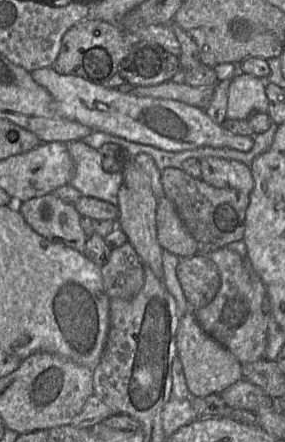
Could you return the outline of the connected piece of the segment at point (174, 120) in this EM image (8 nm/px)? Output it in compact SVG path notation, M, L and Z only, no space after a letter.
M52 67L41 68L30 73L33 80L51 94L59 115L77 121L93 131L169 152L201 147L230 148L248 152L254 145L253 136L235 135L222 124L214 123L205 110L176 100L123 93L118 89L92 83L80 76L61 75Z

